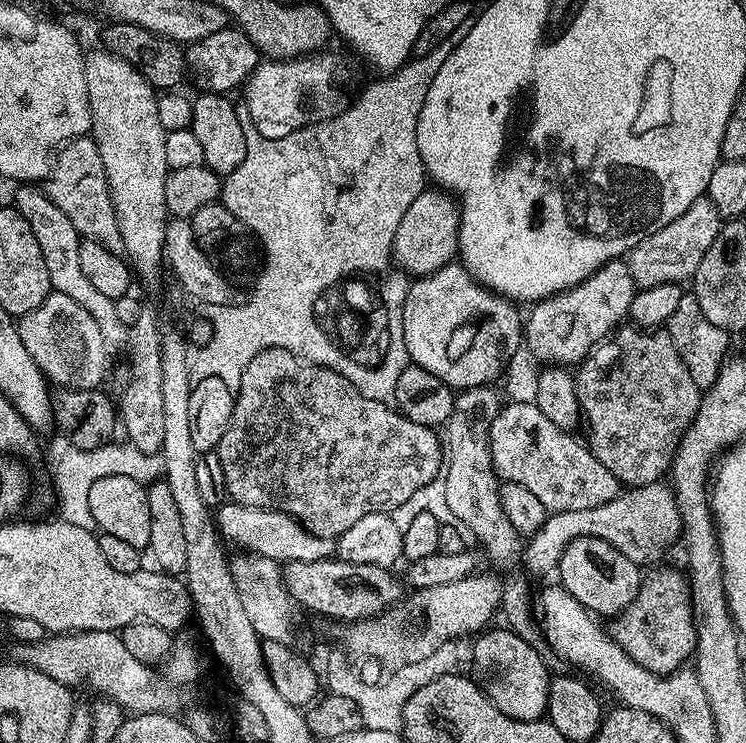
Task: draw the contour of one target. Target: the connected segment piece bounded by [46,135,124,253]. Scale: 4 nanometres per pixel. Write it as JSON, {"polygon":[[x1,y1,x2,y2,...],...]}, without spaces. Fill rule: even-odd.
{"polygon":[[91,135,68,141,55,153,54,167,46,181,46,191,50,202,54,202,54,206,58,206,58,210,62,210,62,214,66,214,70,222,74,222,74,230,78,230,83,239,96,240,111,252,124,252,124,239,120,233,110,186,106,178,106,166,102,164,102,154,98,154,98,146]]}

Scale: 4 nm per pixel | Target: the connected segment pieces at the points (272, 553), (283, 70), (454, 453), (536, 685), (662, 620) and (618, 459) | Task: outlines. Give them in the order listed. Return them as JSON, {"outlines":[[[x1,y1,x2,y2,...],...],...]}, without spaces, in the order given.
{"outlines":[[[225,502,215,509,214,519,218,532,225,541,237,544,237,549,251,550,257,556,277,562,314,562,327,560,333,555,334,544,329,537,318,536,288,512,275,507,247,508,245,504]],[[321,51,319,54,297,56,294,60,265,59,248,77,248,116,262,138,281,140,299,133,307,120,304,103,311,96,320,96,332,88,332,83,344,72,344,60,336,52]],[[489,385,463,389,457,396,451,417,444,425,446,465,442,478,443,505,463,529,478,538,489,558,506,566,510,560,519,559,523,541,514,530,502,509,500,479,492,466,489,450,489,428,502,407,502,399]],[[501,626,493,632,484,630,479,633,471,641,472,644,472,672,477,686,485,692,490,698,490,702,494,702,494,706,498,706,498,710,502,710,502,714,506,714,510,718,518,718,519,720,539,720,548,711,548,682,550,679,550,671,544,665,544,660,540,657,540,652,532,644,527,644,525,637,507,627]],[[660,568,643,577,640,581,640,589,630,602,621,610,620,615,615,617,610,624,610,635,612,639,634,658,640,666,646,666,651,672,657,672,660,676,668,676,672,672,681,671,684,664,693,659,696,650,696,617,692,614,692,589,688,586,688,577,683,571,675,572,672,568]],[[621,326,593,347,574,372,576,393,583,423,588,423,588,449,628,488,641,488,665,479,672,467,672,455,684,432,700,409,701,388,690,378,682,354,678,354,666,330]]]}

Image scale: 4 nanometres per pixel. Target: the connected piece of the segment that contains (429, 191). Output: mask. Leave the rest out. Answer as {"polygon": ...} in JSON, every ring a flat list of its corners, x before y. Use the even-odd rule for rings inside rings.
{"polygon":[[436,186,425,187,418,198,410,202,410,210,406,210,398,234,394,234,392,260,402,271,409,272,409,277,428,276,434,270,453,263,459,237,460,205,456,197]]}

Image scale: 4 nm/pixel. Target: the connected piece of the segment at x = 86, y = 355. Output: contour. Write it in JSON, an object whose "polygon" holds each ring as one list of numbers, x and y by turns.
{"polygon":[[49,292,42,306,19,317,18,327,26,350,30,350,30,358,34,358,53,385,60,388,100,388,103,385,108,372,105,329,85,308,78,306,74,298,61,292]]}

